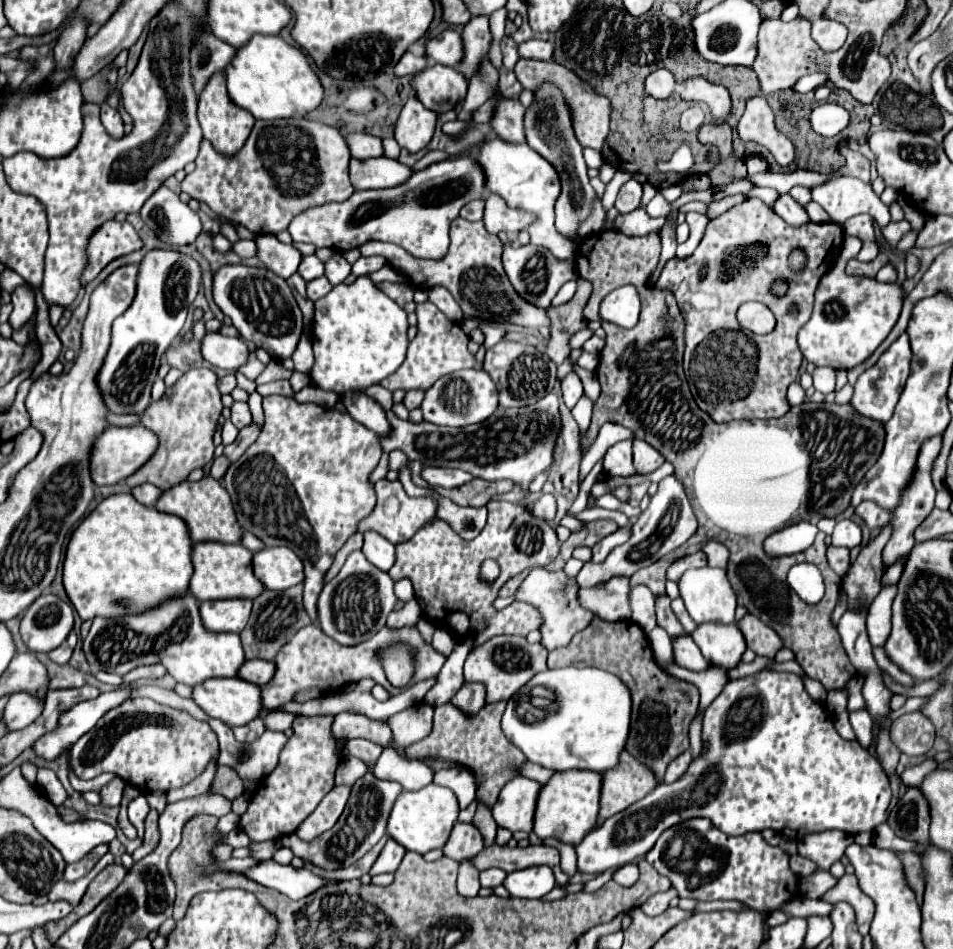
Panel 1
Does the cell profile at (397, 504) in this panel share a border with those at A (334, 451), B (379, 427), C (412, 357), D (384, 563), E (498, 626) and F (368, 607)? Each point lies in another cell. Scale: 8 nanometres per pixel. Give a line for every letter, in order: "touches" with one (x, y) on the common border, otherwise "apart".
A: touches (372, 509)
B: apart
C: apart
D: touches (380, 534)
E: touches (416, 531)
F: apart

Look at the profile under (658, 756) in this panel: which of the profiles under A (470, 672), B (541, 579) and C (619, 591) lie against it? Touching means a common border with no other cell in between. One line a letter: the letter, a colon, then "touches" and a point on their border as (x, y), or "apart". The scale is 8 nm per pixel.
A: touches (547, 659)
B: touches (573, 636)
C: touches (609, 620)

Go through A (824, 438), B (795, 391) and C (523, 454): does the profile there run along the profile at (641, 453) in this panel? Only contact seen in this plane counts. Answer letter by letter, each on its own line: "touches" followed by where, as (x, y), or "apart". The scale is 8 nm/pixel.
A: touches (652, 446)
B: apart
C: apart

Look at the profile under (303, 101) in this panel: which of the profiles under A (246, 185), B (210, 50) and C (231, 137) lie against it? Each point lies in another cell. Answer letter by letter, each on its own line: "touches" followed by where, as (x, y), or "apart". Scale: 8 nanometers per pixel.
A: touches (280, 118)
B: touches (232, 60)
C: touches (232, 99)

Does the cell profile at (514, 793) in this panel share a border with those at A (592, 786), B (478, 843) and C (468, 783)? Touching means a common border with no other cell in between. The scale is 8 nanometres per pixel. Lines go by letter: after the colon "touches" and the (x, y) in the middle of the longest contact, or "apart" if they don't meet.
A: touches (535, 808)
B: apart
C: apart

